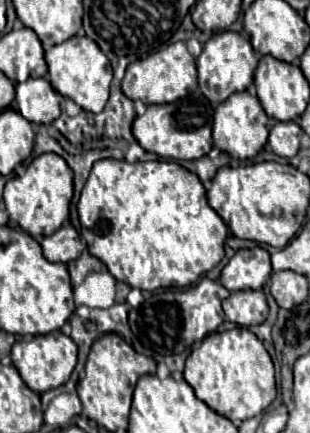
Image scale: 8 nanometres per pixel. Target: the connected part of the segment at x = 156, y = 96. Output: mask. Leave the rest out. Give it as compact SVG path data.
M175 42L165 50L159 50L143 60L137 60L127 66L121 88L127 98L143 100L145 104L167 104L179 98L185 98L197 88L197 68L195 58L189 54L185 42Z

